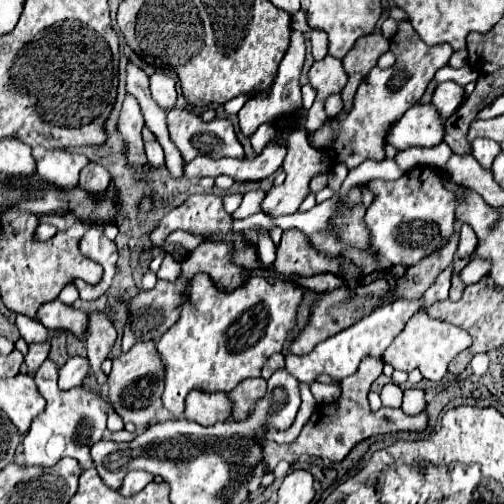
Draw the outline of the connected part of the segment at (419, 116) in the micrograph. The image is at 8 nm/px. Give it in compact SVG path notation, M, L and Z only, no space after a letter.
M414 104L394 122L386 142L396 150L408 150L414 146L436 146L442 138L444 126L436 108L432 104Z

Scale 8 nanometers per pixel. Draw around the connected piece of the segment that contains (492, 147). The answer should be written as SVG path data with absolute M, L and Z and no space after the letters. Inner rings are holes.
M474 140L474 144L472 144L472 156L478 160L478 164L484 170L490 170L490 166L498 154L500 154L500 144L494 140Z

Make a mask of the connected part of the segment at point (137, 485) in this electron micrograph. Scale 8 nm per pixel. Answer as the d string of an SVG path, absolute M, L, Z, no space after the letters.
M136 470L136 472L128 472L122 480L122 486L118 488L118 492L122 496L132 496L132 494L138 494L146 484L152 482L152 474L150 472L144 472L144 470Z

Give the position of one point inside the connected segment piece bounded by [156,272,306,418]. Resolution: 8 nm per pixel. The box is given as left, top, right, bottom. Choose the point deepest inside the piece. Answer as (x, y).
(221, 338)

